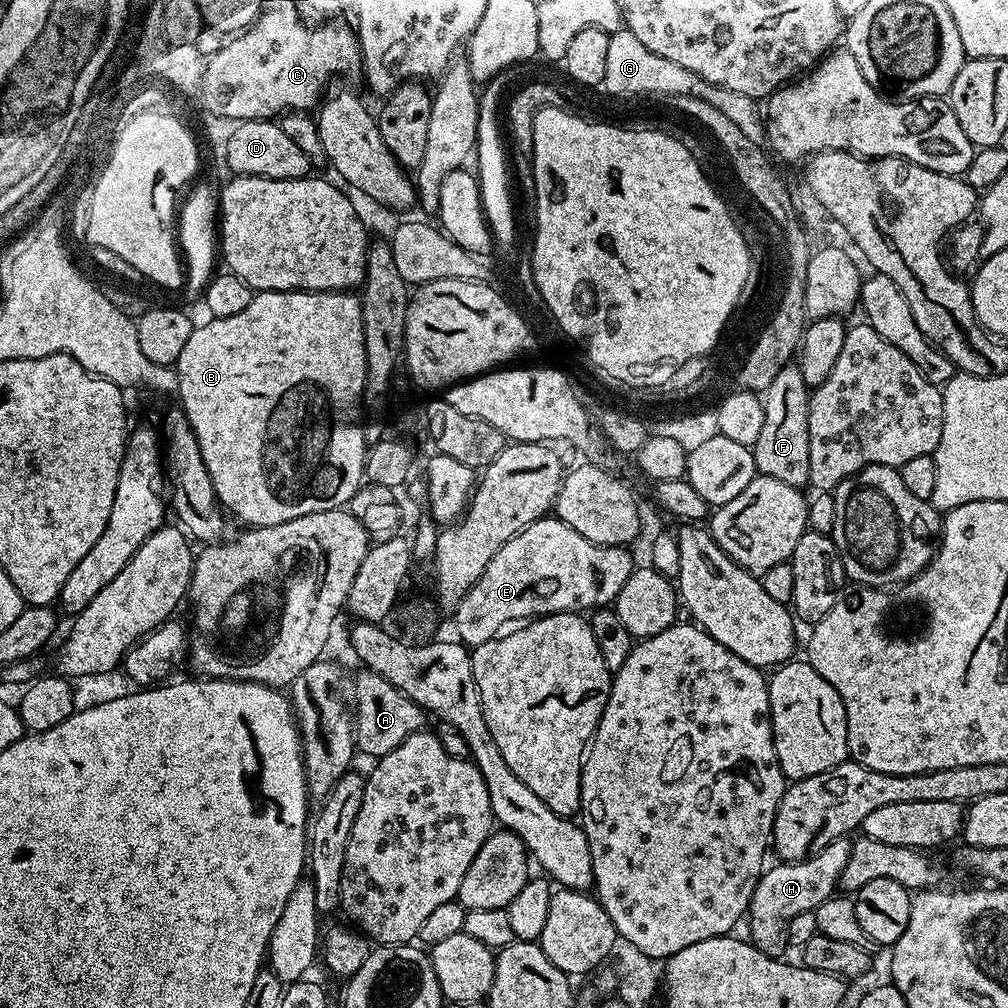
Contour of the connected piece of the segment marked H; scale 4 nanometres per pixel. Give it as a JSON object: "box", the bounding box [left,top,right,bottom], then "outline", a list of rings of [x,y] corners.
{"box":[746,838,849,958],"outline":[[[841,838],[813,852],[804,860],[776,862],[773,868],[771,865],[761,875],[760,881],[754,886],[754,894],[750,898],[746,913],[749,932],[747,935],[755,948],[762,950],[762,954],[777,958],[783,957],[784,951],[789,951],[789,922],[798,914],[815,910],[818,905],[834,895],[840,883],[842,870],[846,870],[849,851],[849,841]]]}

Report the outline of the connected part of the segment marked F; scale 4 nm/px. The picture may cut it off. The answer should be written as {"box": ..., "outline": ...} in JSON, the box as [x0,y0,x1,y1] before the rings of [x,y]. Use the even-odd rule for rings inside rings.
{"box":[751,366,810,489],"outline":[[[789,366],[778,372],[778,378],[770,382],[767,392],[763,393],[764,421],[762,434],[758,434],[756,443],[751,445],[752,457],[756,463],[756,471],[761,476],[778,478],[778,482],[786,482],[786,486],[803,489],[810,478],[810,422],[808,421],[808,398],[810,389],[806,378],[802,378],[799,367]]]}

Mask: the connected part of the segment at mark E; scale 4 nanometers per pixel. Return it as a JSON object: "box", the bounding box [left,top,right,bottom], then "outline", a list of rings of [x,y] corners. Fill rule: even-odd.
{"box":[454,519,634,646],"outline":[[[558,519],[536,520],[522,529],[517,536],[510,538],[510,542],[506,542],[506,546],[502,546],[502,550],[498,550],[498,554],[490,558],[490,566],[482,570],[482,578],[474,582],[466,598],[462,598],[462,602],[454,609],[457,632],[455,635],[461,644],[475,646],[496,639],[501,635],[502,629],[513,622],[524,622],[529,618],[549,616],[555,612],[580,614],[585,611],[583,608],[595,610],[611,605],[622,586],[626,586],[626,578],[630,578],[634,570],[632,556],[628,551],[624,546],[602,546],[590,542],[582,538],[578,530],[566,526]]]}

